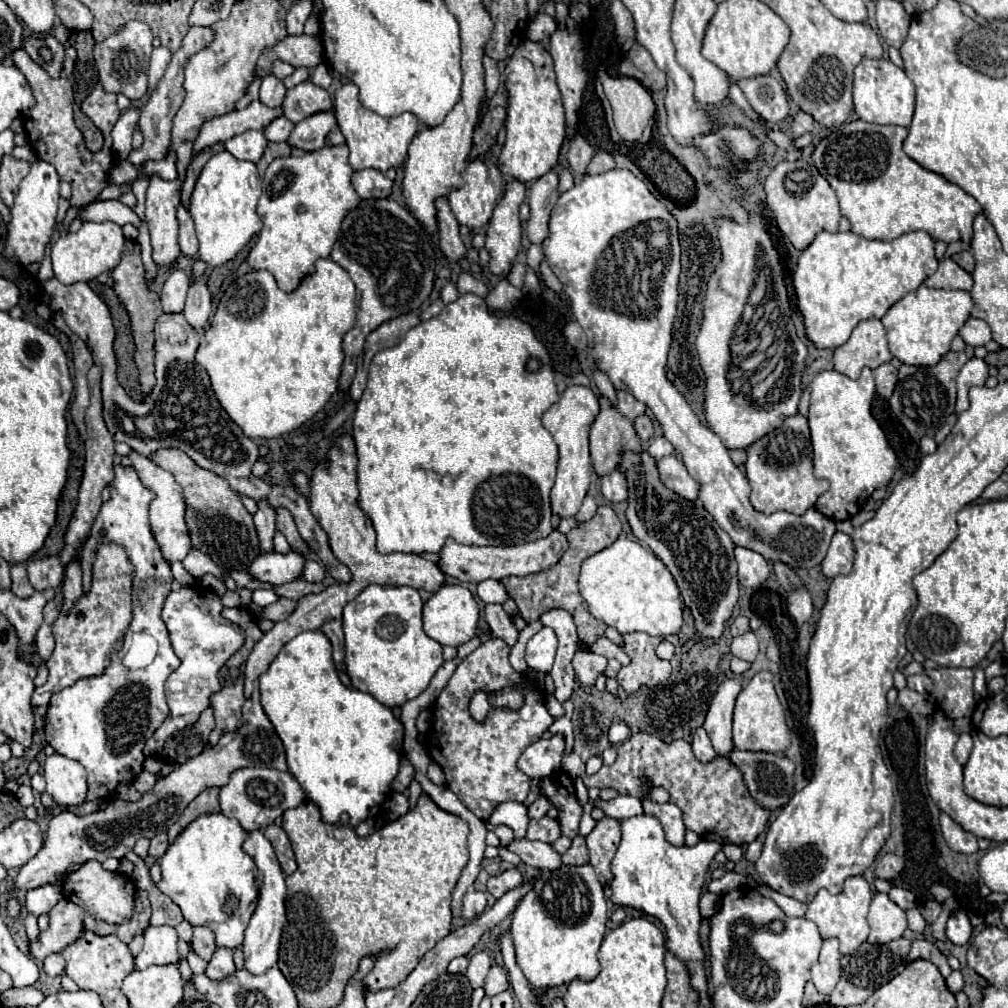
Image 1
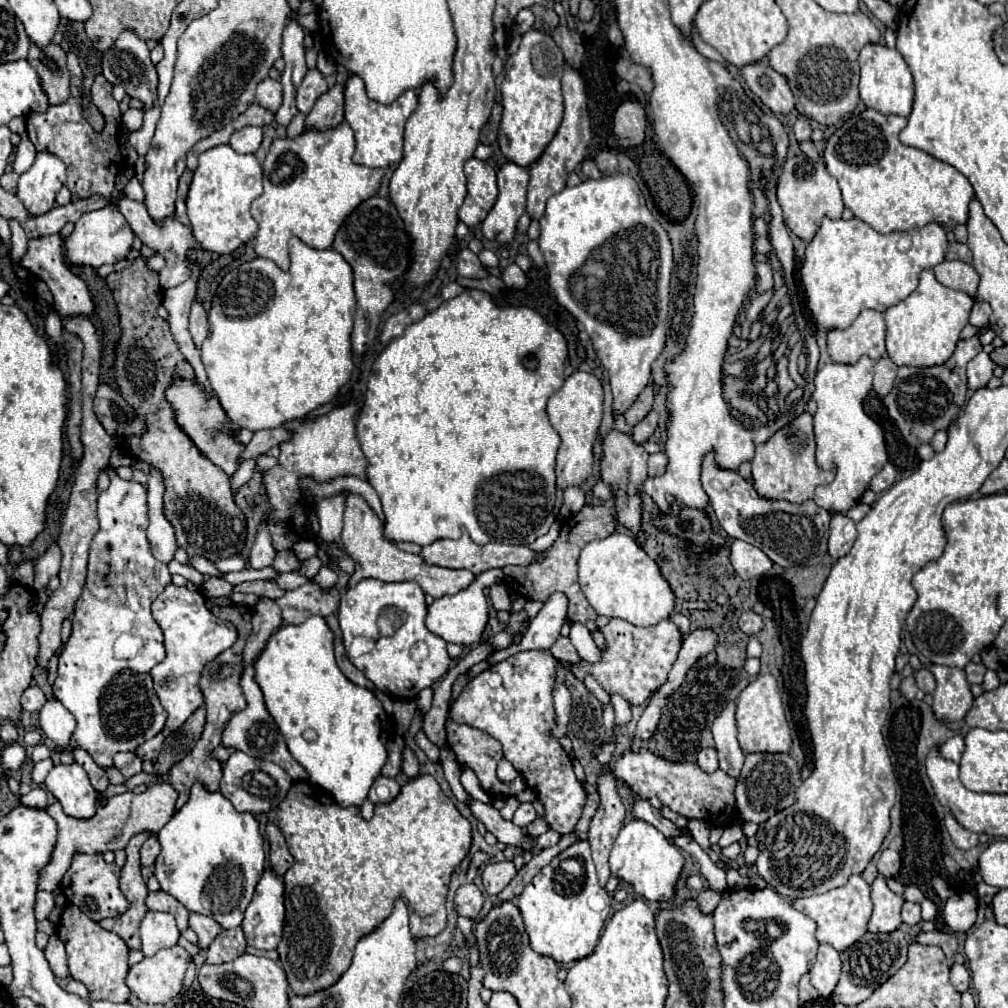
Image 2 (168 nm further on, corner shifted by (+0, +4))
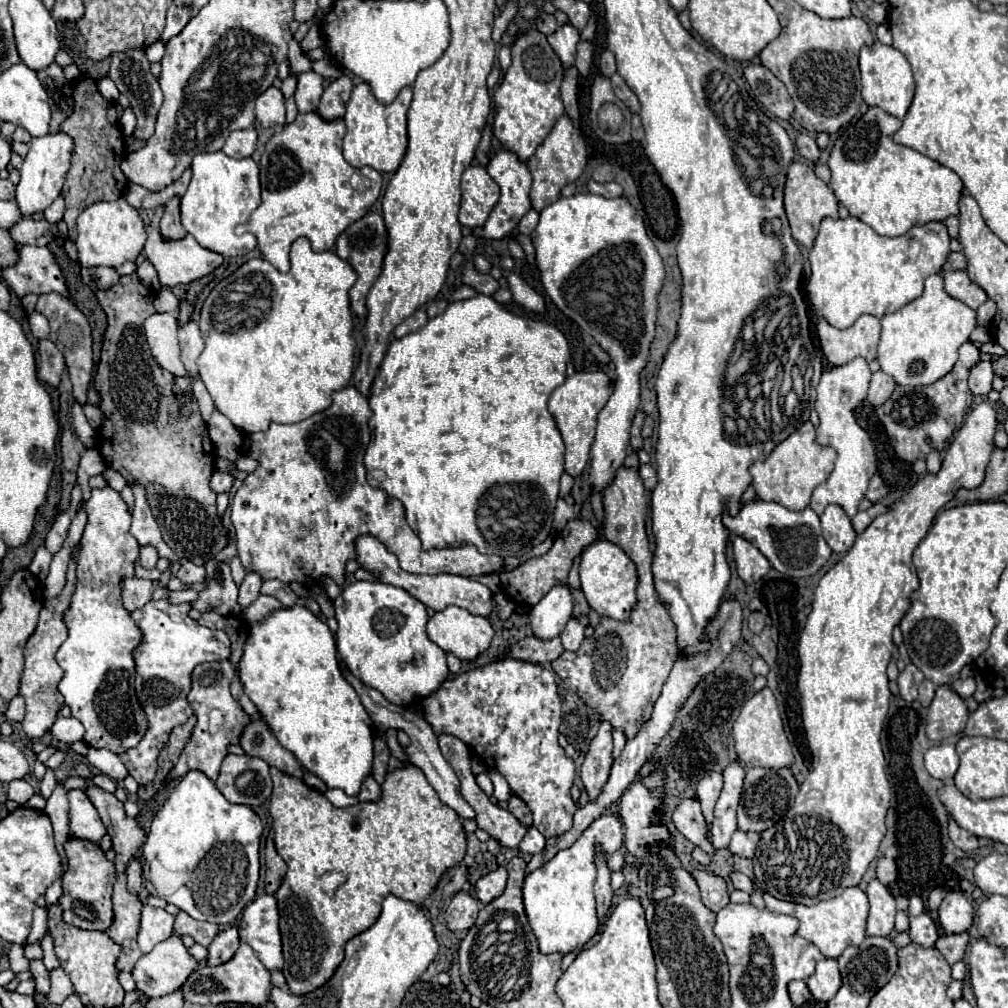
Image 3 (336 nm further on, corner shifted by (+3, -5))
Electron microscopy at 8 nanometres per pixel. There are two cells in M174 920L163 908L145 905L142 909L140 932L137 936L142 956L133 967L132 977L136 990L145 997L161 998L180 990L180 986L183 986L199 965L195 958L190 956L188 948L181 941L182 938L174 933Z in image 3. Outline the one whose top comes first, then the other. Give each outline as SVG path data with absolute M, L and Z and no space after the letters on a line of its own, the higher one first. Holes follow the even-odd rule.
M144 906L137 936L142 955L149 954L157 944L174 934L174 920L175 918L163 908Z
M174 933L167 940L157 944L149 954L144 954L137 960L133 967L132 977L136 990L139 990L142 995L150 998L168 996L180 990L180 986L183 986L187 978L198 967L199 964L193 956L190 956L188 948L181 940L182 938Z

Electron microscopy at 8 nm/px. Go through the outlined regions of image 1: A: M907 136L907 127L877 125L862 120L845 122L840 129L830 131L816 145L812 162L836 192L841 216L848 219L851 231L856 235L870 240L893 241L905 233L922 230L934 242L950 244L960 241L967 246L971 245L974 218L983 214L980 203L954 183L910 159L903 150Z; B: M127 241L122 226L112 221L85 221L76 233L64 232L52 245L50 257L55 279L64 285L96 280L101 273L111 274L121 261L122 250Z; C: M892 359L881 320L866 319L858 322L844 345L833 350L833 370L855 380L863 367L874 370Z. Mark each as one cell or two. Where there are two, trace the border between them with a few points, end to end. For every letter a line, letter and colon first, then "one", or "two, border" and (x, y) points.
A: one
B: one
C: one

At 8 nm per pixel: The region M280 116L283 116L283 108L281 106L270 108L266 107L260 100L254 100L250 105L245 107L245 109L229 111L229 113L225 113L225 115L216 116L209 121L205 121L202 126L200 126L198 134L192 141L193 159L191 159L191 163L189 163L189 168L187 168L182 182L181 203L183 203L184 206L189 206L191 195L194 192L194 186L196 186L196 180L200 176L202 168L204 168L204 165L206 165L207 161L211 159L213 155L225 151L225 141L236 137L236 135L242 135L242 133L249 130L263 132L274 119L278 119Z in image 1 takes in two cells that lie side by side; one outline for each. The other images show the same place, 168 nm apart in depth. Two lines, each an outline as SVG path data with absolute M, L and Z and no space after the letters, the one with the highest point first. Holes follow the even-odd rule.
M254 100L245 109L229 111L205 121L192 141L193 156L205 151L218 142L225 142L245 131L264 131L274 119L283 116L283 108L266 107L260 100Z
M218 142L205 151L198 153L198 155L193 156L182 182L181 203L183 203L184 206L189 206L191 195L194 192L194 186L196 186L196 180L200 176L204 165L206 165L207 161L211 159L213 155L221 151L225 151L225 142Z

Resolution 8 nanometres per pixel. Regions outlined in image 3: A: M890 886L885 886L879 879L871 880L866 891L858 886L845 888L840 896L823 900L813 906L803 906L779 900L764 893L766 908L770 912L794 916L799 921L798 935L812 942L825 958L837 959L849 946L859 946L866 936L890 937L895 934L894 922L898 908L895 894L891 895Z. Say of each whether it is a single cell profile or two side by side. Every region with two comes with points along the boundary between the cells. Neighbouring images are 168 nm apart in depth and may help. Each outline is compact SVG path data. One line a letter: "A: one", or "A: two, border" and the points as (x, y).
A: two, border (866, 891), (869, 904), (865, 923), (866, 935)

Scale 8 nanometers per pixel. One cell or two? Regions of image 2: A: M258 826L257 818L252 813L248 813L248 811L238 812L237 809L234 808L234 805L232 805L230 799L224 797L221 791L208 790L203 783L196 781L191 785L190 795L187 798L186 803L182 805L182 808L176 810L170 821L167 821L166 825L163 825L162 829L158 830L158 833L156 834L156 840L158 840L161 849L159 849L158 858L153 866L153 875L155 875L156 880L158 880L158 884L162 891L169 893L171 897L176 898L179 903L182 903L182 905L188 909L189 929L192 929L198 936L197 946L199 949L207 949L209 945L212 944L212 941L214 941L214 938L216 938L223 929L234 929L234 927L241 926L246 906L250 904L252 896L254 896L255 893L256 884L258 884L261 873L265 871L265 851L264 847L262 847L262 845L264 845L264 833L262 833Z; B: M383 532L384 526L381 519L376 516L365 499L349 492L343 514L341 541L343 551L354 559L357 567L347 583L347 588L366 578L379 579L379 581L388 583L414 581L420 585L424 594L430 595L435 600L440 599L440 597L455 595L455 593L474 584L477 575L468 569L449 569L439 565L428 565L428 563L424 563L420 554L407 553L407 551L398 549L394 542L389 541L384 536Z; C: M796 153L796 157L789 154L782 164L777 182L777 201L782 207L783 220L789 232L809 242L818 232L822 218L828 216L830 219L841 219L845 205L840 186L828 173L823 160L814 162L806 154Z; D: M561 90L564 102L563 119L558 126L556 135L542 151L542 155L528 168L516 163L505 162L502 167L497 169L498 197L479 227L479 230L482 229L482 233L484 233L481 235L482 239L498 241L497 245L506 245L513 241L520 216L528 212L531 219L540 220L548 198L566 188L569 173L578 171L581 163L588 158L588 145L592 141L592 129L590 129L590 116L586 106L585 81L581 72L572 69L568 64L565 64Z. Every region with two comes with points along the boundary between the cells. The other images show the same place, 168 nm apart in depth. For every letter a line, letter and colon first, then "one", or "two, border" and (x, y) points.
A: two, border (189, 912), (195, 911), (209, 915), (223, 928)
B: one
C: one
D: two, border (527, 168), (529, 178), (526, 187), (526, 211)

